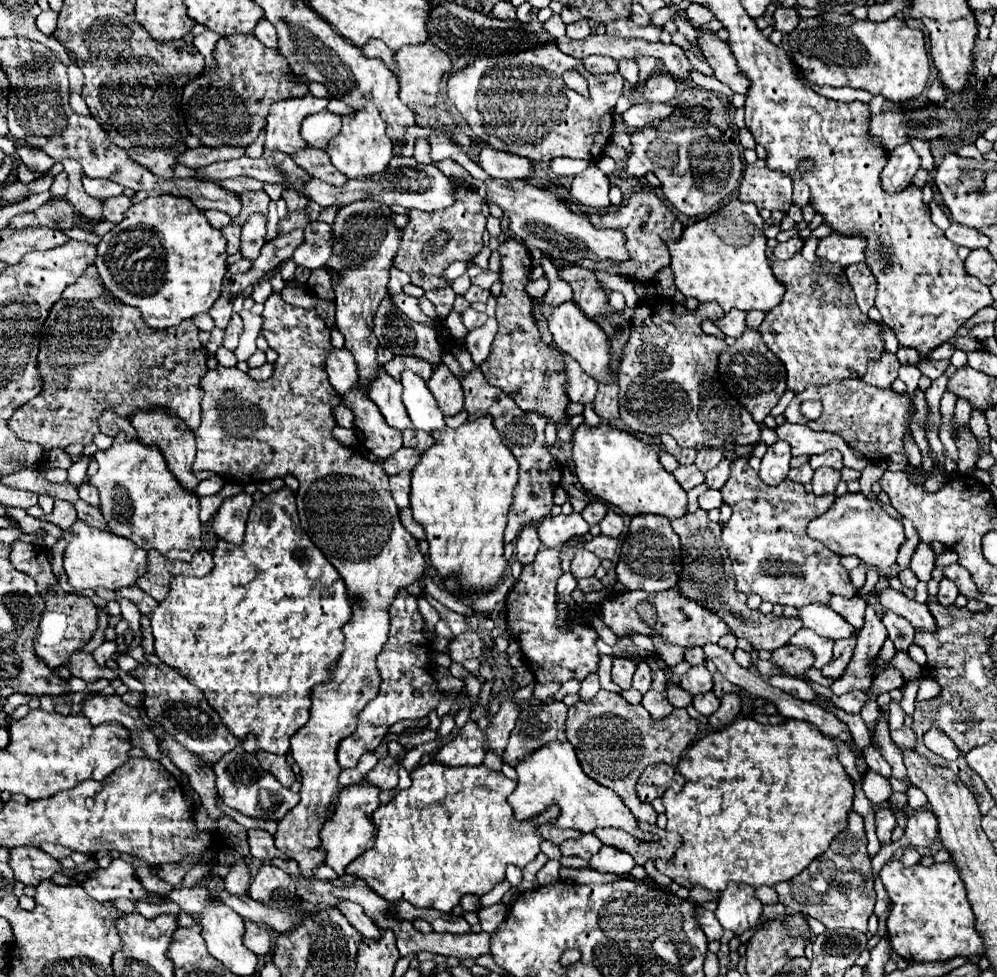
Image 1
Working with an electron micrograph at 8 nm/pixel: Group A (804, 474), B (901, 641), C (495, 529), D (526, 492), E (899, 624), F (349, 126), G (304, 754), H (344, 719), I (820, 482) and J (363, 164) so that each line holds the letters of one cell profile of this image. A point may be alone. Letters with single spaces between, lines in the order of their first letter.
A
B E
C
D
F J
G H
I

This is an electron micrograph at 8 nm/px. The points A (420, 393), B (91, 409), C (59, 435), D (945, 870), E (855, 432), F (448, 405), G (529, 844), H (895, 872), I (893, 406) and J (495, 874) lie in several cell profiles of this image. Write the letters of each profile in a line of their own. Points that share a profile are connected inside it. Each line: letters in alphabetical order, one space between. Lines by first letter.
A
B C
D H
E I
F
G J

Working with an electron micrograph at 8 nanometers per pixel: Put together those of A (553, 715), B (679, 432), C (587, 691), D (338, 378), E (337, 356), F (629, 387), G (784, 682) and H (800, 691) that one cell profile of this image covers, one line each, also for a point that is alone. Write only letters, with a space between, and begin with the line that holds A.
A
B F
C
D E
G H

